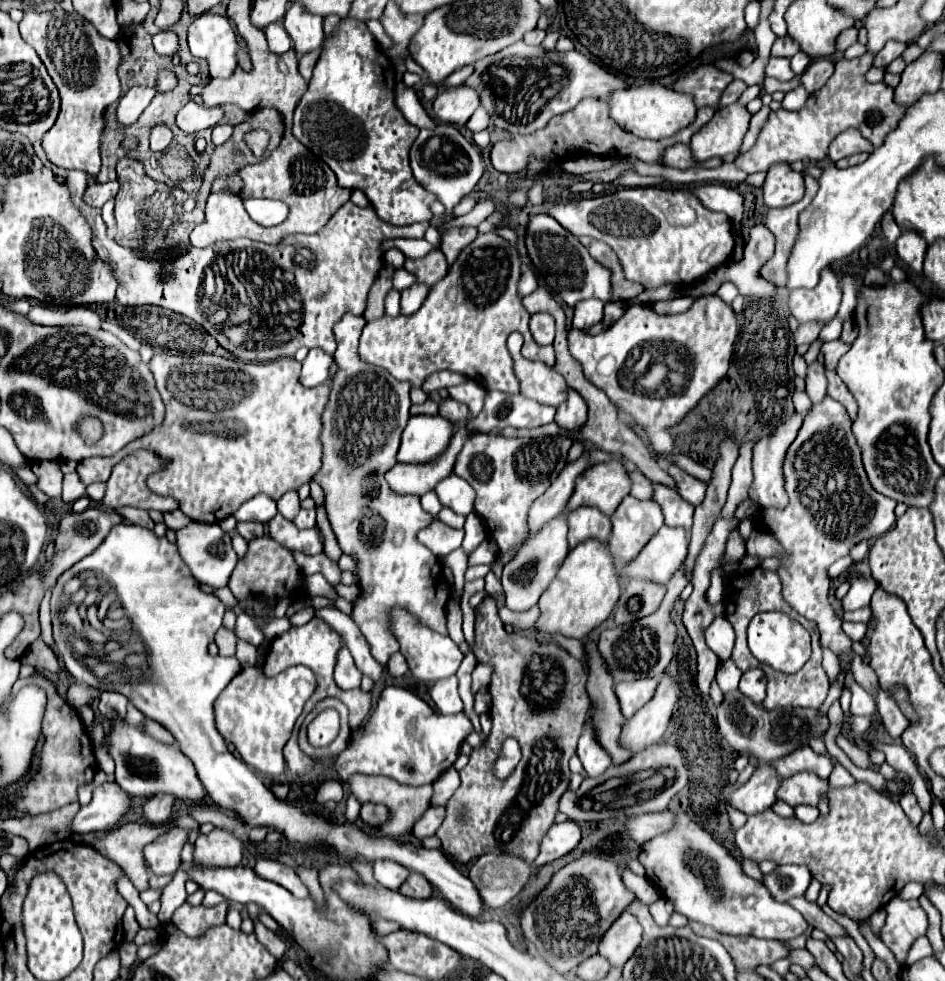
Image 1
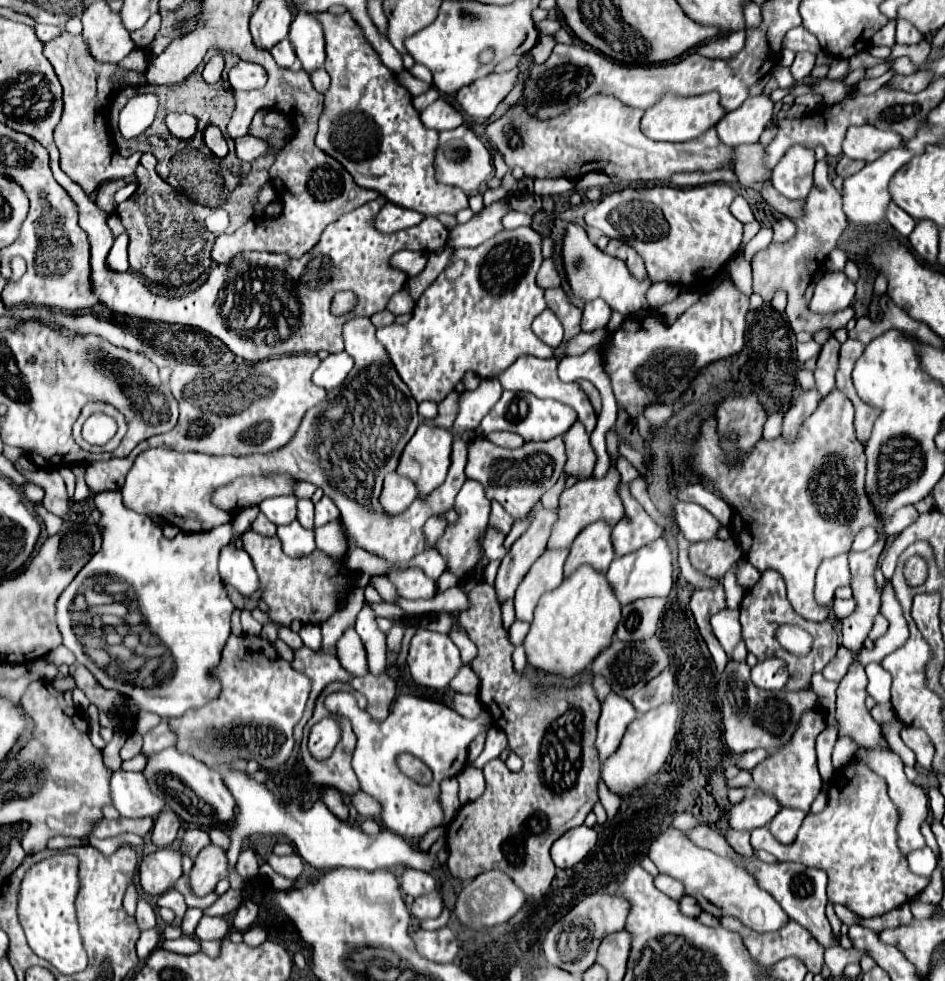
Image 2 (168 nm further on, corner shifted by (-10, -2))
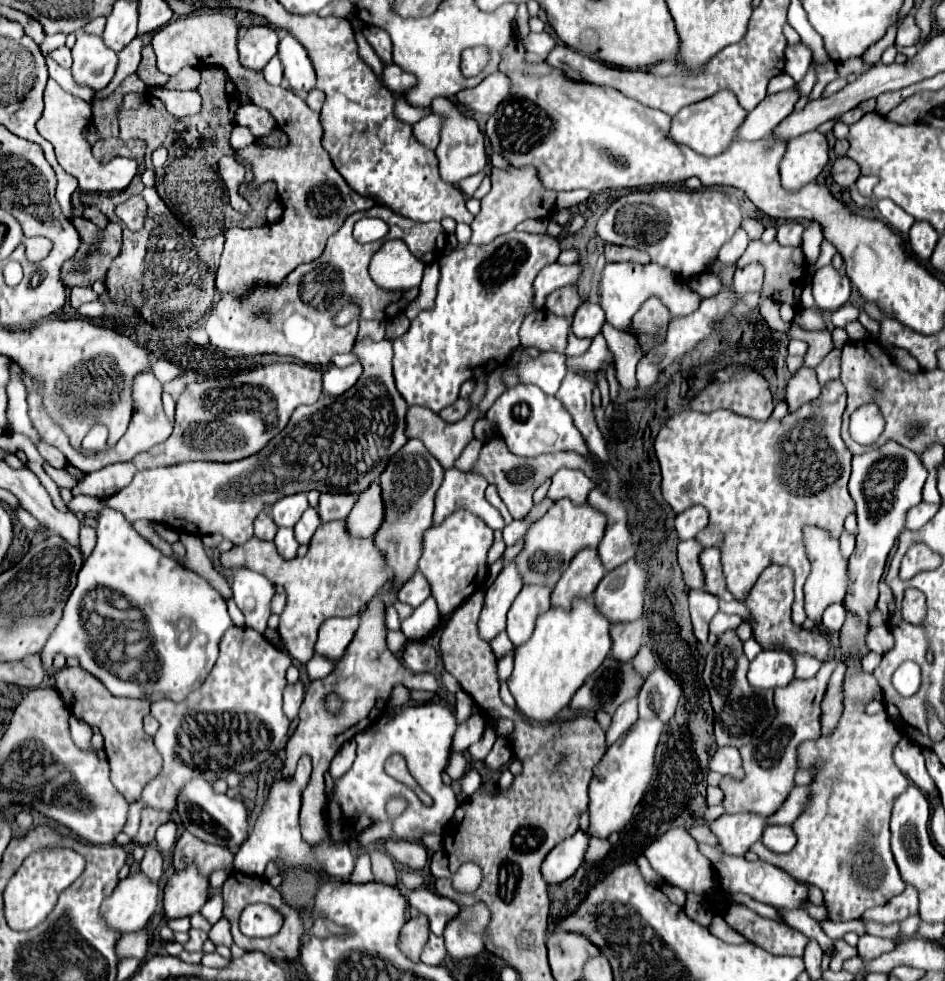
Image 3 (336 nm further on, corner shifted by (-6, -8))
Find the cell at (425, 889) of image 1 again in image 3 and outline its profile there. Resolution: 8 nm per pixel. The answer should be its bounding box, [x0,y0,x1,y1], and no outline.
[400,914,430,960]

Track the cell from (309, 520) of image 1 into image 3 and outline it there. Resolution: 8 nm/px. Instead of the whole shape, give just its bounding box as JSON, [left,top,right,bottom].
[318,494,356,522]

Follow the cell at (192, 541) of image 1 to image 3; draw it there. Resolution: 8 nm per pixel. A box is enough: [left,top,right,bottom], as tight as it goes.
[232,568,274,634]

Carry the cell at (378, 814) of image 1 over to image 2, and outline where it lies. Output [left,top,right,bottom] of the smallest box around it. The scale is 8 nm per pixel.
[352,694,490,838]

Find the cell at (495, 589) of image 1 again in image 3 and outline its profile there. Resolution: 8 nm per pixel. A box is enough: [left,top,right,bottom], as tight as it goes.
[490,632,512,658]

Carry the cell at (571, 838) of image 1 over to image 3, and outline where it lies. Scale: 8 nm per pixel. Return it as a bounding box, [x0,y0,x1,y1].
[542,830,588,884]

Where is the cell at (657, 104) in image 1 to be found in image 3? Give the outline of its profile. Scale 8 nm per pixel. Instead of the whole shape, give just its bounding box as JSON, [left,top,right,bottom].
[668,92,746,156]

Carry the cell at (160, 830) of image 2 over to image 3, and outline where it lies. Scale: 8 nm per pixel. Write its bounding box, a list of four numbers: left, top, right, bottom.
[140,844,164,880]

